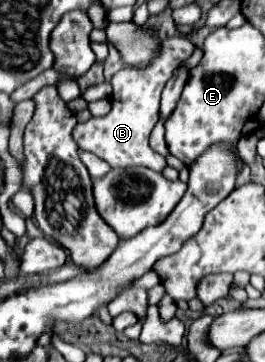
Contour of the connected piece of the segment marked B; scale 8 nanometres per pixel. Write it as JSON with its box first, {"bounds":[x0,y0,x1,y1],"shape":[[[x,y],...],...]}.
{"bounds":[72,37,192,171],"shape":[[[170,37],[162,43],[162,53],[156,61],[150,61],[148,69],[136,71],[135,68],[125,67],[112,76],[110,84],[113,88],[112,109],[104,117],[90,117],[86,123],[78,123],[72,131],[74,141],[82,151],[90,151],[104,159],[110,167],[150,167],[154,171],[162,171],[166,167],[166,159],[156,153],[148,139],[158,123],[160,109],[160,93],[166,81],[172,77],[176,67],[192,55],[192,43],[186,37]]]}

